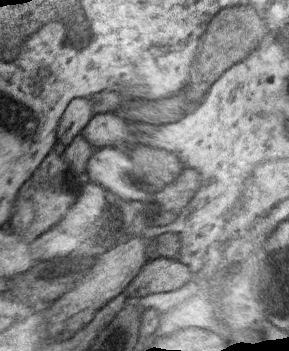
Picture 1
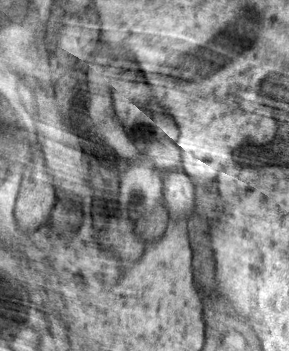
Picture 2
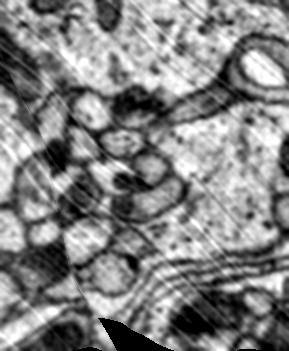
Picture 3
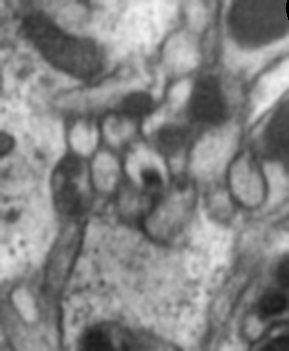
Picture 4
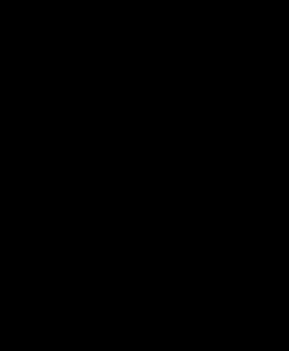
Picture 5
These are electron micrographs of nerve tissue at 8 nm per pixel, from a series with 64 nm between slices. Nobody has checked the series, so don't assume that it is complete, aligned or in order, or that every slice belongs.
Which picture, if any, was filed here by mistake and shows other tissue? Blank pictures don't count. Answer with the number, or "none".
none

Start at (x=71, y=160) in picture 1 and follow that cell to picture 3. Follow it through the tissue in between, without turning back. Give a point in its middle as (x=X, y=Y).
(x=83, y=145)

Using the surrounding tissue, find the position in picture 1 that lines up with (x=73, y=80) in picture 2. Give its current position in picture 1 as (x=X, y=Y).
(x=37, y=282)

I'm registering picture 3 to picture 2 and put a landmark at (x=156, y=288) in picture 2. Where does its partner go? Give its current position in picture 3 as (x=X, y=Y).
(x=205, y=157)

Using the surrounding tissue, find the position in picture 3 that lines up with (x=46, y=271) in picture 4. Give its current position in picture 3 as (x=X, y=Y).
(x=230, y=84)

